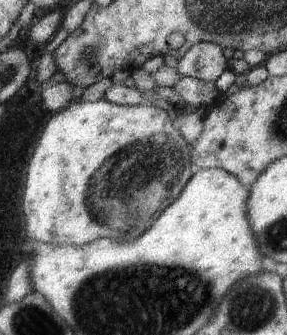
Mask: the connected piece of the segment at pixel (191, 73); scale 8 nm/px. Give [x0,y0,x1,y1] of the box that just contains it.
[176,42,230,82]

